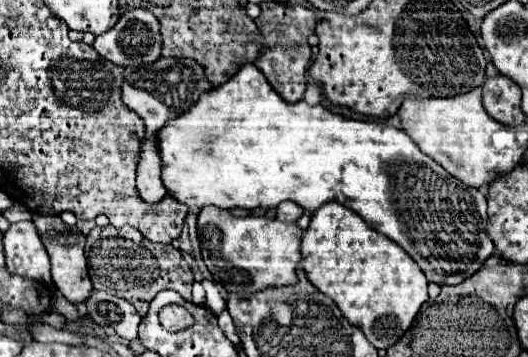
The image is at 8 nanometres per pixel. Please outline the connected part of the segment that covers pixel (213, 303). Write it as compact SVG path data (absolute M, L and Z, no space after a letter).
M208 280L201 281L201 284L206 292L206 308L219 315L226 308L226 301L220 295L217 284Z

